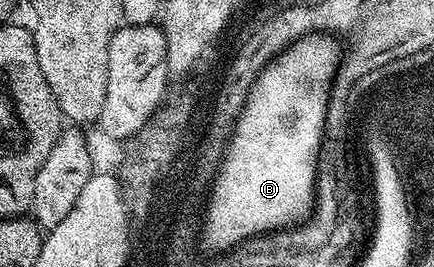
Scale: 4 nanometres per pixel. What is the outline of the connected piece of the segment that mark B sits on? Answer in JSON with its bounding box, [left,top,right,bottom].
[203,33,343,243]

